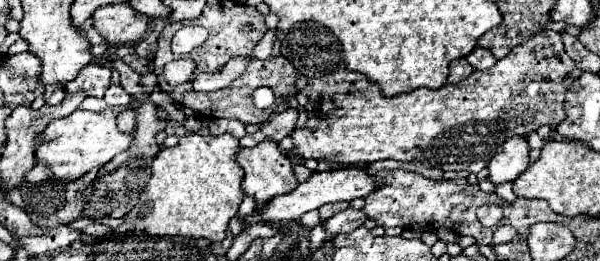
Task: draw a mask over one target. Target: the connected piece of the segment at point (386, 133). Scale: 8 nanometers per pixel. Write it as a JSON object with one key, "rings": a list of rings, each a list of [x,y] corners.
{"rings":[[[538,31],[526,43],[514,47],[504,59],[484,71],[474,71],[462,83],[442,85],[440,89],[414,89],[396,97],[386,97],[380,85],[370,81],[358,71],[338,69],[336,73],[312,77],[306,87],[298,91],[296,99],[306,109],[306,127],[294,129],[294,153],[312,157],[316,161],[328,161],[342,167],[366,165],[380,159],[396,161],[430,161],[432,167],[442,171],[482,171],[494,157],[498,147],[512,137],[528,137],[538,127],[558,127],[566,119],[564,97],[572,83],[582,75],[576,63],[564,51],[560,33]]]}

